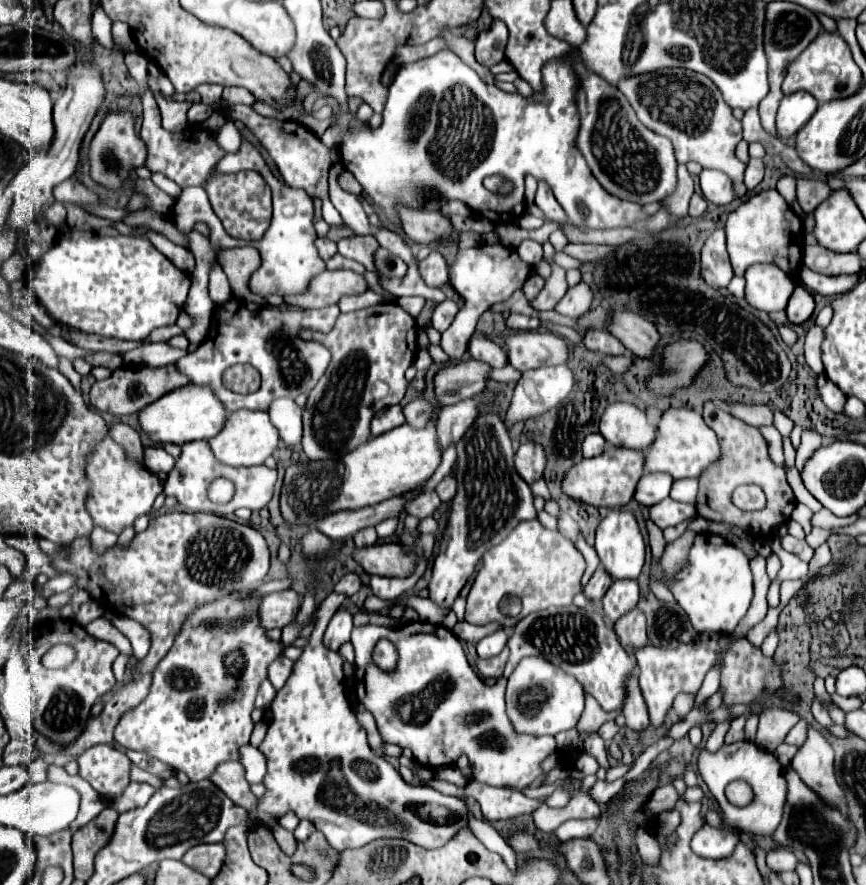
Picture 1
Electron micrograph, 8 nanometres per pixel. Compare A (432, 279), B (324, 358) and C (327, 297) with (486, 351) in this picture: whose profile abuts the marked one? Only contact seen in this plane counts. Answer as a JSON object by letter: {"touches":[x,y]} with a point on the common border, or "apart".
{"A":"apart","B":"apart","C":"apart"}

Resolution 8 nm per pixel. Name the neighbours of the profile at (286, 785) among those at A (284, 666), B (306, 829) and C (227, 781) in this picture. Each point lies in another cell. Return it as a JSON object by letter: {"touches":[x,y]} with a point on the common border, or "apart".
{"A":{"touches":[288,677]},"B":{"touches":[311,822]},"C":{"touches":[254,806]}}

